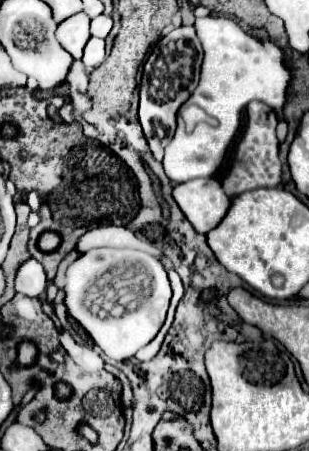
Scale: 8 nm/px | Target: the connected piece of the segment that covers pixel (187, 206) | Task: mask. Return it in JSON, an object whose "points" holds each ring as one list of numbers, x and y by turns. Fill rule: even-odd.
{"points":[[221,166,210,179,192,179,174,185,172,189,174,201,198,233,208,233,214,229,230,207,230,199,226,197,220,181,214,179]]}

